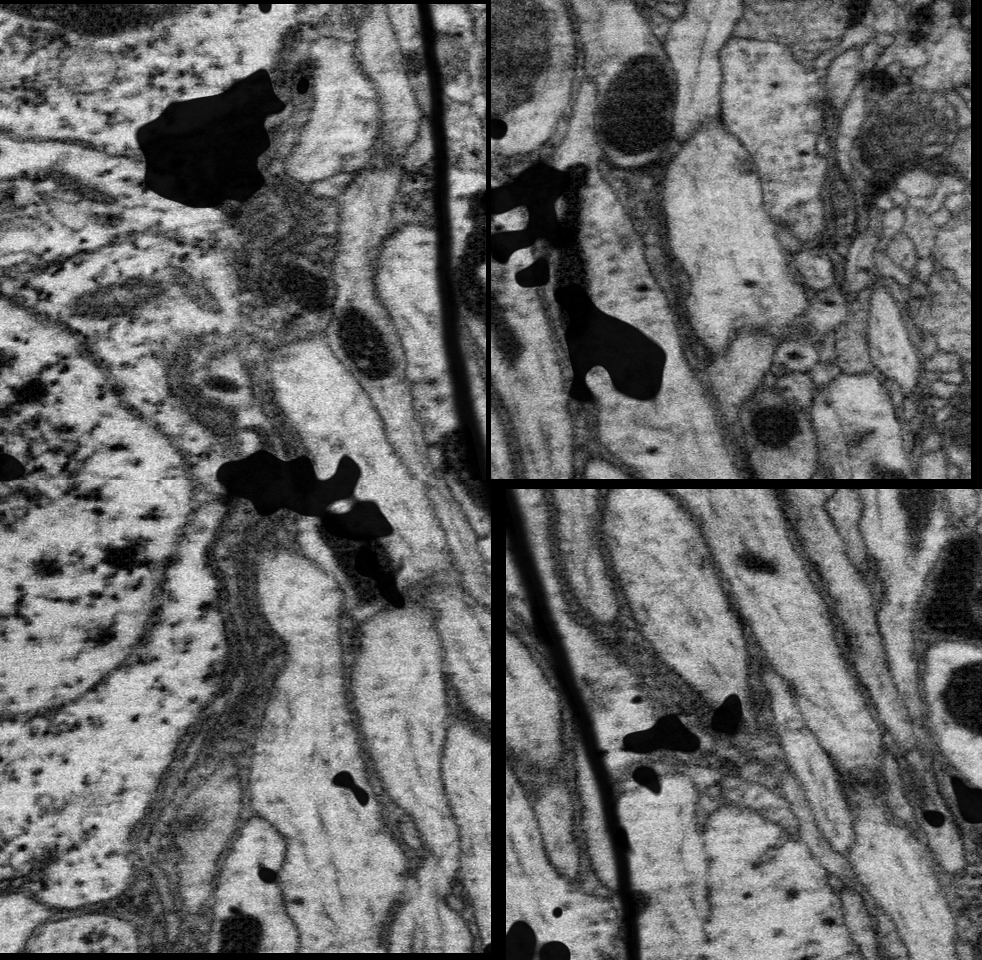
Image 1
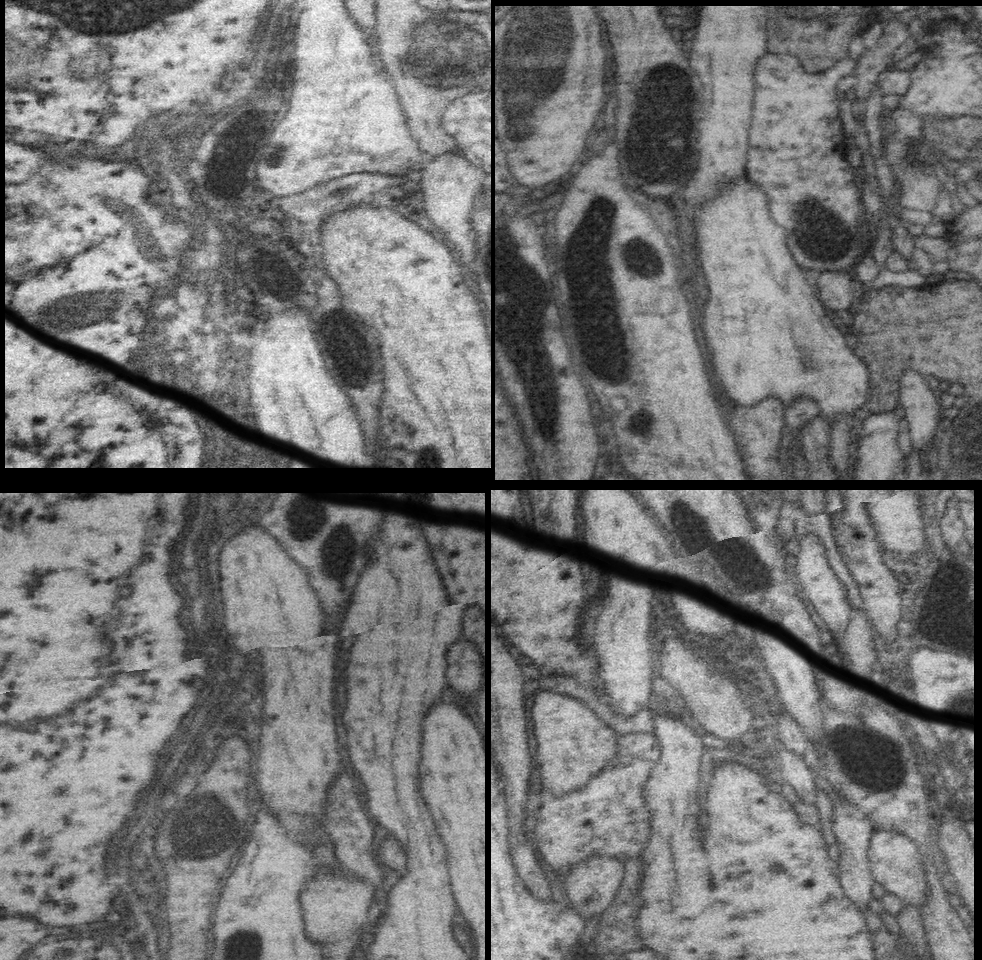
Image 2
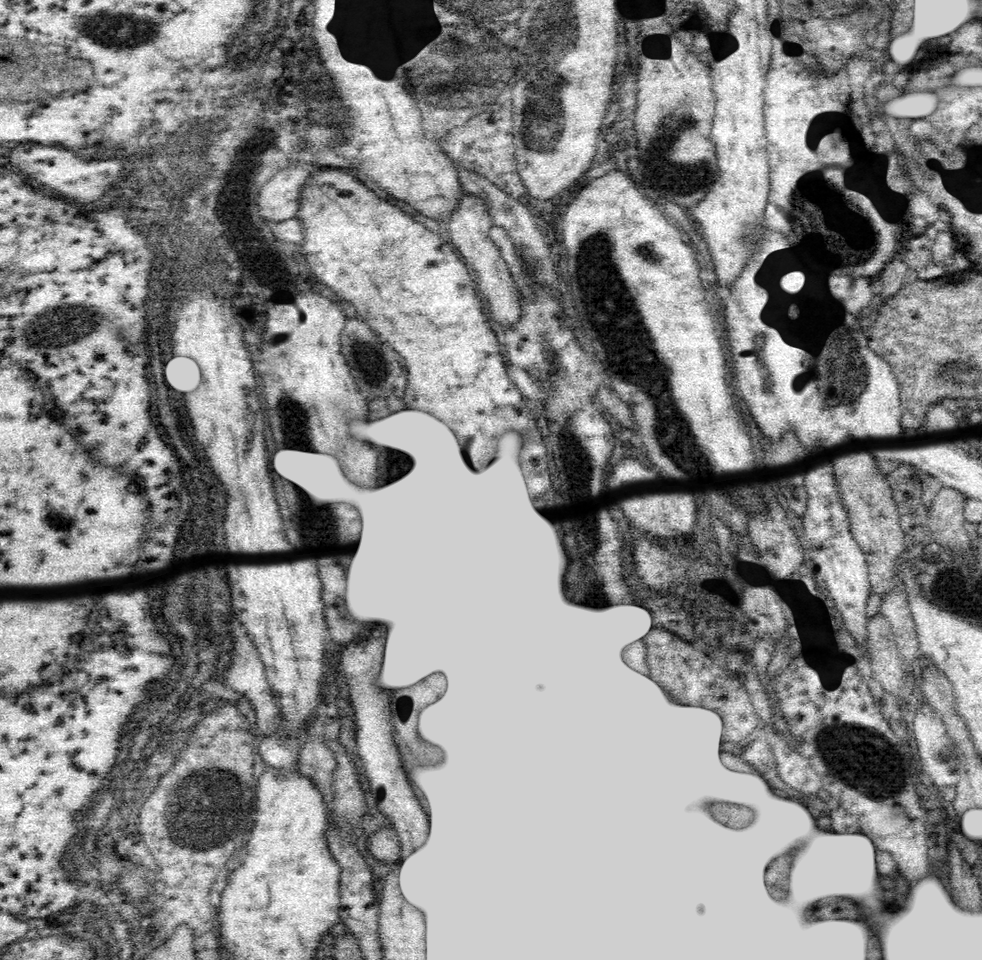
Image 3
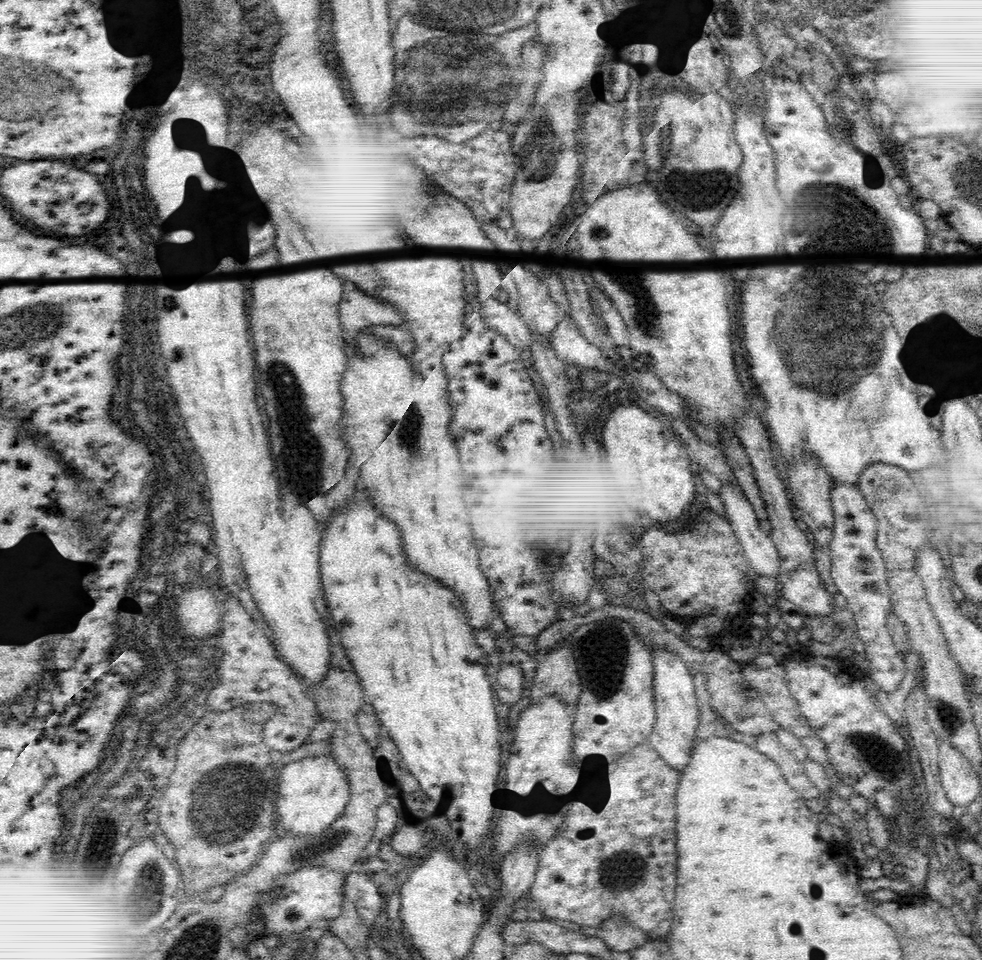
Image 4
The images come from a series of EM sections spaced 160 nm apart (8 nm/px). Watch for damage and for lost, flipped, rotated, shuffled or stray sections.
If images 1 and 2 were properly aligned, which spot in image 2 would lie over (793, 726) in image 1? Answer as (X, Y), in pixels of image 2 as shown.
(797, 703)

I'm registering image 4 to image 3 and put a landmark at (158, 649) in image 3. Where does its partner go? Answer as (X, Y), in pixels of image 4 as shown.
(170, 658)

